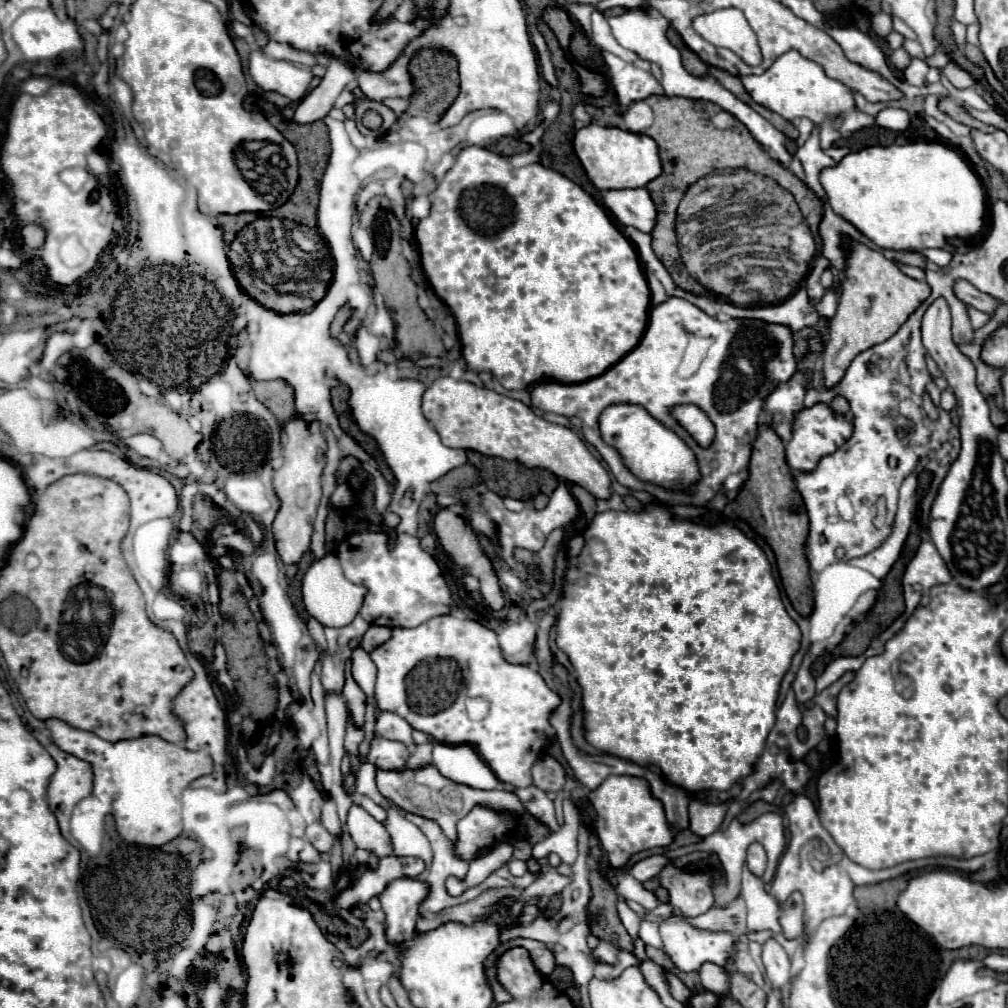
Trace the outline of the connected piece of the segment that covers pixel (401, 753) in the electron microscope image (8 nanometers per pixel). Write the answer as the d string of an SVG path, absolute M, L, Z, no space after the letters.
M374 737L370 745L368 763L382 769L402 769L408 759L408 747L400 741L390 741L384 737Z

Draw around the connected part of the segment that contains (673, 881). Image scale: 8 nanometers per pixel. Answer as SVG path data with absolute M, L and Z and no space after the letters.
M670 863L660 871L658 879L668 889L672 907L678 909L684 917L702 915L714 905L712 881L716 879L716 871L712 869L702 873L688 873L674 869Z

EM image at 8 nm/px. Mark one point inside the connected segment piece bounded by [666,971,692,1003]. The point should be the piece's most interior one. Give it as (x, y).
(677, 988)

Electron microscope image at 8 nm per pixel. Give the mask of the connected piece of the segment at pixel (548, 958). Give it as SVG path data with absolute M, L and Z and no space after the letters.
M520 939L520 947L524 947L530 953L530 959L534 963L534 967L538 967L538 971L544 977L550 977L550 973L556 967L552 951L548 951L544 943L538 943L538 941L532 941L532 939Z

